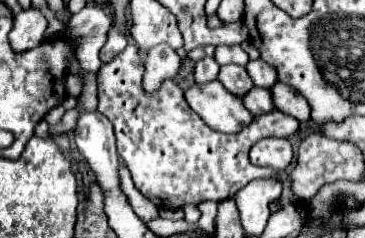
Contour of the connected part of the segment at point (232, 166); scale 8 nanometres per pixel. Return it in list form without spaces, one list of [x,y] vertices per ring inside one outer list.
[[[128,44],[112,62],[102,64],[98,70],[98,112],[102,112],[112,124],[116,132],[116,144],[118,154],[124,160],[126,168],[132,174],[134,186],[158,208],[182,208],[184,204],[200,204],[204,200],[226,200],[232,198],[240,188],[244,188],[254,178],[276,178],[278,172],[272,168],[258,168],[250,164],[248,152],[254,146],[254,142],[270,136],[290,136],[298,132],[300,122],[292,116],[274,110],[268,114],[260,114],[254,118],[250,126],[246,126],[238,134],[222,134],[212,130],[204,124],[204,120],[186,104],[184,90],[174,84],[172,80],[166,80],[162,88],[156,94],[146,94],[142,90],[142,72],[144,72],[144,58],[138,52],[136,44]]]

